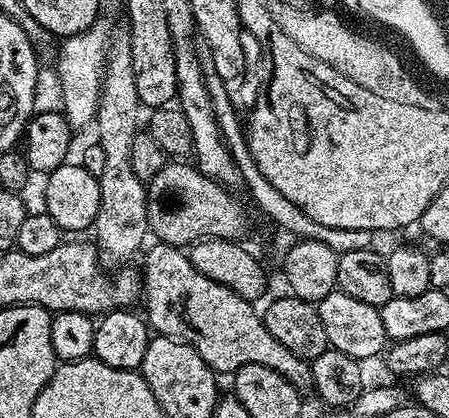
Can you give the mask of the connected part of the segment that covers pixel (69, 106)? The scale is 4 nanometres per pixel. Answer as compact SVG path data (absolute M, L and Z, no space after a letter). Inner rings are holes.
M99 19L87 31L66 37L60 42L61 54L57 57L57 81L61 84L61 105L70 126L80 131L97 115L101 84L105 78L105 53L109 50L111 28L105 19Z

